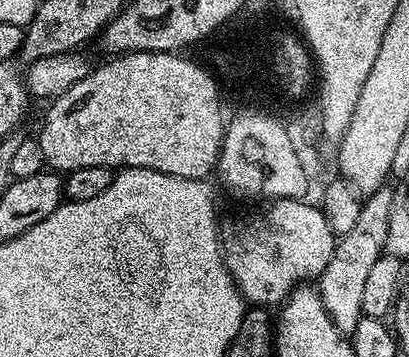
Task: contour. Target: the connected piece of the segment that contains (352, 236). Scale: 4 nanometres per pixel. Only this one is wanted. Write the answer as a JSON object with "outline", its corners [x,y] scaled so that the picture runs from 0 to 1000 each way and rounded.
{"outline":[[[934,521],[883,577],[866,641],[829,661],[817,709],[807,720],[807,742],[797,742],[797,754],[778,776],[787,854],[807,899],[844,944],[858,941],[885,888],[885,821],[892,815],[895,776],[902,773],[914,737],[941,711],[939,686],[954,630],[958,538],[956,521]]]}

